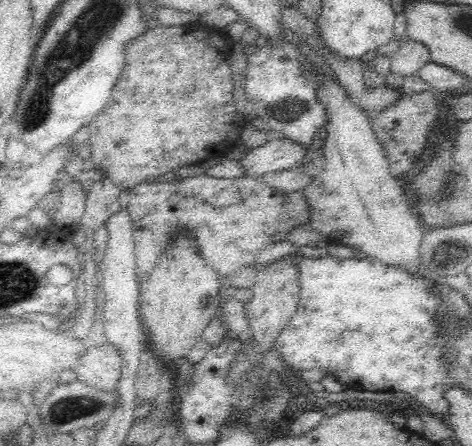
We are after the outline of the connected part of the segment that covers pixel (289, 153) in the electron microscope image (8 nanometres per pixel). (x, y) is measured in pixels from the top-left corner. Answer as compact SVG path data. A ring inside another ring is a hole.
M271 136L268 142L257 146L256 148L246 149L244 152L244 164L240 163L242 167L242 176L243 177L263 177L263 174L276 172L279 170L286 170L293 168L296 164L301 163L303 156L306 154L306 147L300 145L300 143L292 142L290 139L280 138L276 136Z

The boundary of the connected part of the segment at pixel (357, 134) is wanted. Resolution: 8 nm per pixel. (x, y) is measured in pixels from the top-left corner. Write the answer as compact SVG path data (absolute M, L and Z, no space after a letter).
M307 56L302 63L302 71L310 73L314 79L320 79L316 88L316 101L324 105L325 122L321 133L323 144L323 171L316 176L308 187L303 189L305 202L311 210L309 226L324 234L332 240L332 244L344 244L354 246L366 252L368 258L378 258L385 266L396 266L404 268L414 277L428 279L428 272L422 267L420 260L420 248L426 229L420 221L411 204L406 202L404 190L398 180L392 177L388 157L385 154L384 145L378 140L368 114L356 102L352 102L347 95L345 87L332 76L319 73L317 66Z

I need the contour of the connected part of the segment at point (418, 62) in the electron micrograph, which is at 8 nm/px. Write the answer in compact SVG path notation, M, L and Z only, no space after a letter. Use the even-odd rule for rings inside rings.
M406 41L389 58L389 71L400 76L418 75L418 71L431 61L428 48L418 41Z

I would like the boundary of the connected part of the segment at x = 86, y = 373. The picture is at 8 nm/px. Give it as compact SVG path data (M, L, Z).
M106 342L98 348L90 348L81 358L74 372L75 380L104 391L115 391L120 378L120 353L116 347Z

